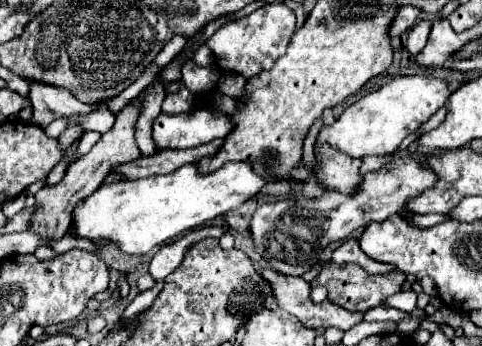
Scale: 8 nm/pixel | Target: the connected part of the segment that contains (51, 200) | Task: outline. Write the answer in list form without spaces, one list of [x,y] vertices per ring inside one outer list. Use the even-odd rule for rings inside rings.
[[[135,99],[133,103],[129,103],[121,113],[115,115],[115,125],[111,131],[107,131],[105,135],[101,135],[101,139],[93,145],[93,149],[81,157],[77,163],[73,163],[65,177],[57,183],[57,185],[45,185],[35,193],[35,205],[37,211],[33,213],[33,223],[31,229],[33,233],[41,235],[41,237],[49,237],[49,239],[61,239],[61,235],[65,235],[69,223],[71,223],[71,213],[75,209],[75,205],[89,197],[91,191],[95,191],[97,187],[101,187],[105,175],[121,165],[121,163],[131,163],[135,159],[141,157],[139,147],[135,143],[135,125],[137,125],[137,117],[141,113],[141,103],[139,99]]]

